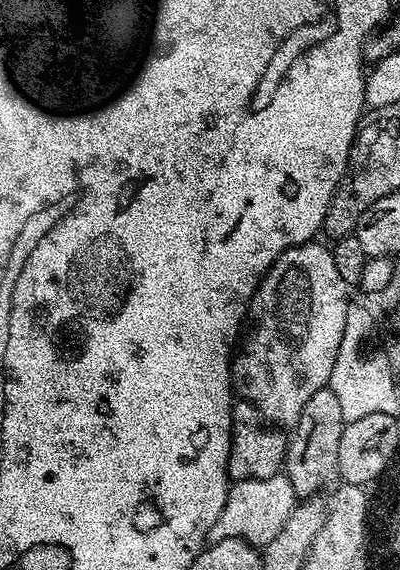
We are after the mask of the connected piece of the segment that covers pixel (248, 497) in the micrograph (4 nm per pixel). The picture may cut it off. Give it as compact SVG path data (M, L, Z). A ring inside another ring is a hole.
M282 473L274 474L269 480L245 480L231 482L227 491L227 503L217 516L209 535L211 542L220 542L226 538L240 538L250 546L262 548L285 528L285 520L289 520L289 512L297 505L297 495L293 484Z

